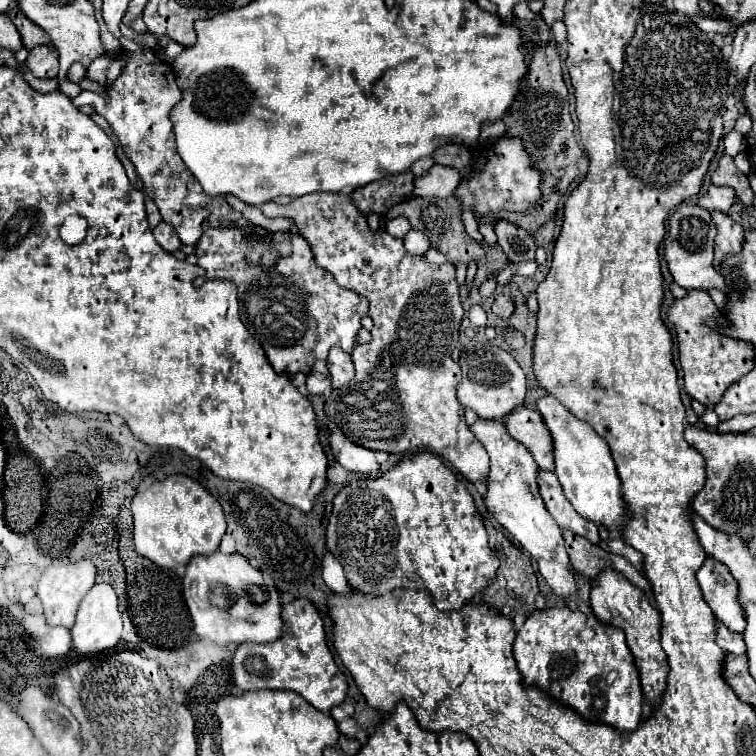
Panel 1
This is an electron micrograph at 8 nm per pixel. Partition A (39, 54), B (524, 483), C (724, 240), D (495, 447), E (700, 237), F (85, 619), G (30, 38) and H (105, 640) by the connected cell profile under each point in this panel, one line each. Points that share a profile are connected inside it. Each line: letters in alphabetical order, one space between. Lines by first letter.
A
B D
C
E
F H
G

